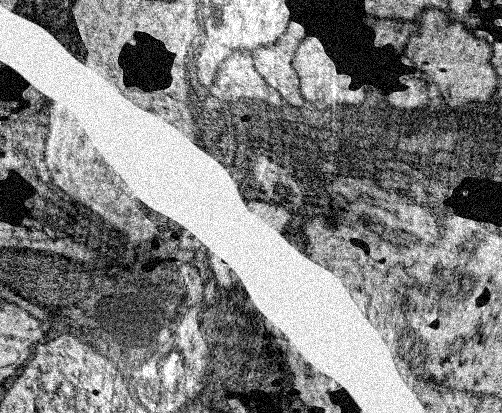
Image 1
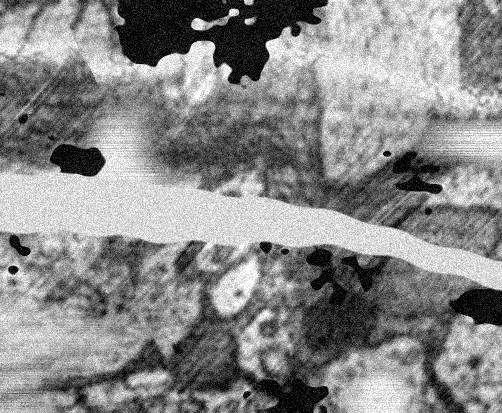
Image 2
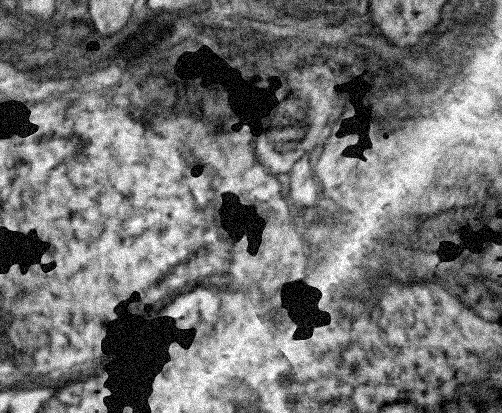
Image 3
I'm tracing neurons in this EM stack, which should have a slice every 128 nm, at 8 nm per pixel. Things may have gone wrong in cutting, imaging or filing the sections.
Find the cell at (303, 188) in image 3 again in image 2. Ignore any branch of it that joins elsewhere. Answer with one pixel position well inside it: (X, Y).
(232, 293)

